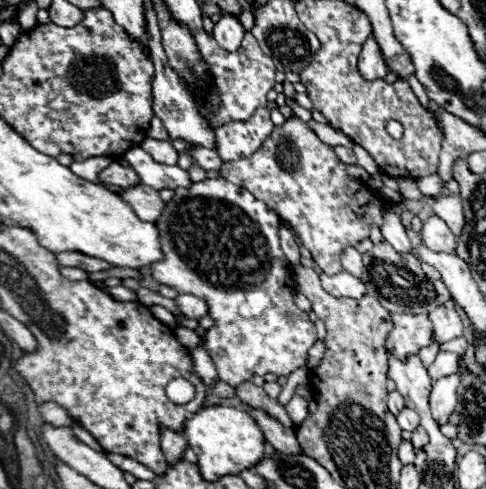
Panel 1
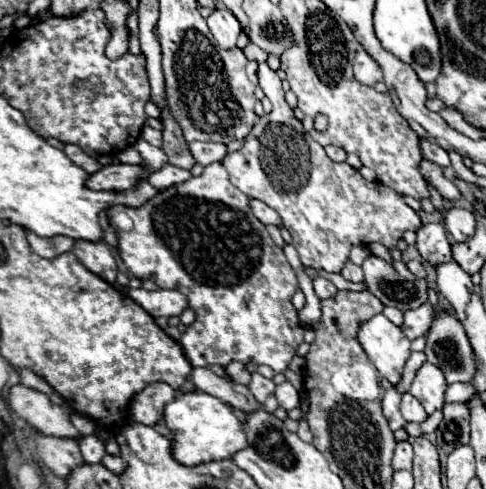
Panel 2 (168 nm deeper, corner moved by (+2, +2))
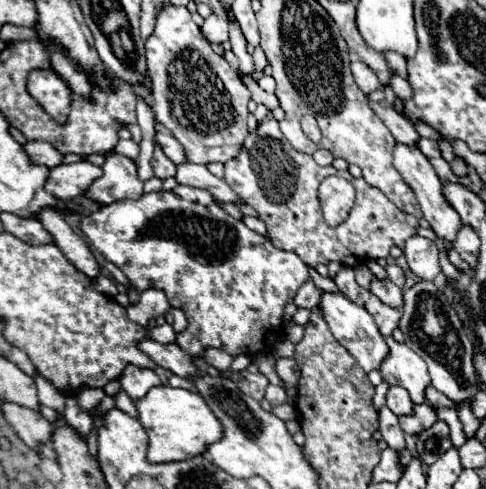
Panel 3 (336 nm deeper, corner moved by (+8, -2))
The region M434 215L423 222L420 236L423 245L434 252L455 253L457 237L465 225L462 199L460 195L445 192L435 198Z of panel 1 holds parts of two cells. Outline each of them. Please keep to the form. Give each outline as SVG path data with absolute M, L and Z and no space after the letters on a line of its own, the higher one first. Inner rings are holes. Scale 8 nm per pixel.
M449 192L440 194L440 196L435 198L432 210L434 215L446 222L454 236L460 237L465 225L465 215L459 194L453 195Z
M433 215L423 222L421 233L423 245L434 252L452 254L455 253L457 237L446 225L444 220Z

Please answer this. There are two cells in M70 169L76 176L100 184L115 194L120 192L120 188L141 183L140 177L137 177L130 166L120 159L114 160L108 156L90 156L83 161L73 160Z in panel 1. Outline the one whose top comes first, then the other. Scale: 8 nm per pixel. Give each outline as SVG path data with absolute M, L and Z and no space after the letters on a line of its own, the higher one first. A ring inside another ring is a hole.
M90 156L90 158L83 161L73 160L70 169L76 174L76 176L80 176L80 178L84 178L85 180L90 180L90 182L94 182L95 184L100 184L101 186L108 188L110 192L116 194L120 192L118 186L114 186L113 184L102 184L98 178L98 174L100 174L104 168L107 168L112 164L113 161L115 160L113 158L108 158L108 156Z
M120 159L113 161L107 168L104 168L98 174L98 178L102 184L113 184L119 188L135 186L135 184L141 183L136 172Z

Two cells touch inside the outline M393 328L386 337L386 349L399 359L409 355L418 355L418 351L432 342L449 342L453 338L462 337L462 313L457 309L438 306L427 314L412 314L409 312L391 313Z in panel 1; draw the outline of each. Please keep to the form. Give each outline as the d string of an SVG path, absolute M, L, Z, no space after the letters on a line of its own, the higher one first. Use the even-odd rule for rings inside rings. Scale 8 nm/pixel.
M438 306L428 313L429 322L433 327L433 342L449 342L453 338L462 337L462 313L457 309Z
M391 313L393 328L386 337L386 349L399 359L418 355L423 347L432 344L433 327L427 314Z

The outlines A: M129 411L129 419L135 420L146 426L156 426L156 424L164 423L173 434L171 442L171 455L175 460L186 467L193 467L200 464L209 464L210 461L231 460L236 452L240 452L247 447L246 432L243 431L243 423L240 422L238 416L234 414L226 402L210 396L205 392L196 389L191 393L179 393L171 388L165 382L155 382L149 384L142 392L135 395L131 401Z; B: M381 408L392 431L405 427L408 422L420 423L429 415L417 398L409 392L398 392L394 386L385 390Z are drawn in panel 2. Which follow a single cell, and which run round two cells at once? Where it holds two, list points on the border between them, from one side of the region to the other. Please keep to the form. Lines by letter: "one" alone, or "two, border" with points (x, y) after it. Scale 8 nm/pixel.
A: two, border (177, 395), (162, 409), (163, 422)
B: two, border (402, 393), (398, 406), (406, 423)

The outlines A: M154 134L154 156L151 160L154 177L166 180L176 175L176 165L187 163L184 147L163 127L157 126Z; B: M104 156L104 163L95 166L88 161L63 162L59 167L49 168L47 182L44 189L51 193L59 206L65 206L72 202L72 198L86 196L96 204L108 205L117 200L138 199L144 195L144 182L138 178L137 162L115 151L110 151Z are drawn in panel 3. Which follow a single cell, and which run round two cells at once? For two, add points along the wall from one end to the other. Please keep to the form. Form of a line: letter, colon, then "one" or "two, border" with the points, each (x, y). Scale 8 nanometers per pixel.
A: two, border (155, 145), (165, 155), (175, 165)
B: two, border (101, 166), (101, 174), (83, 194)

